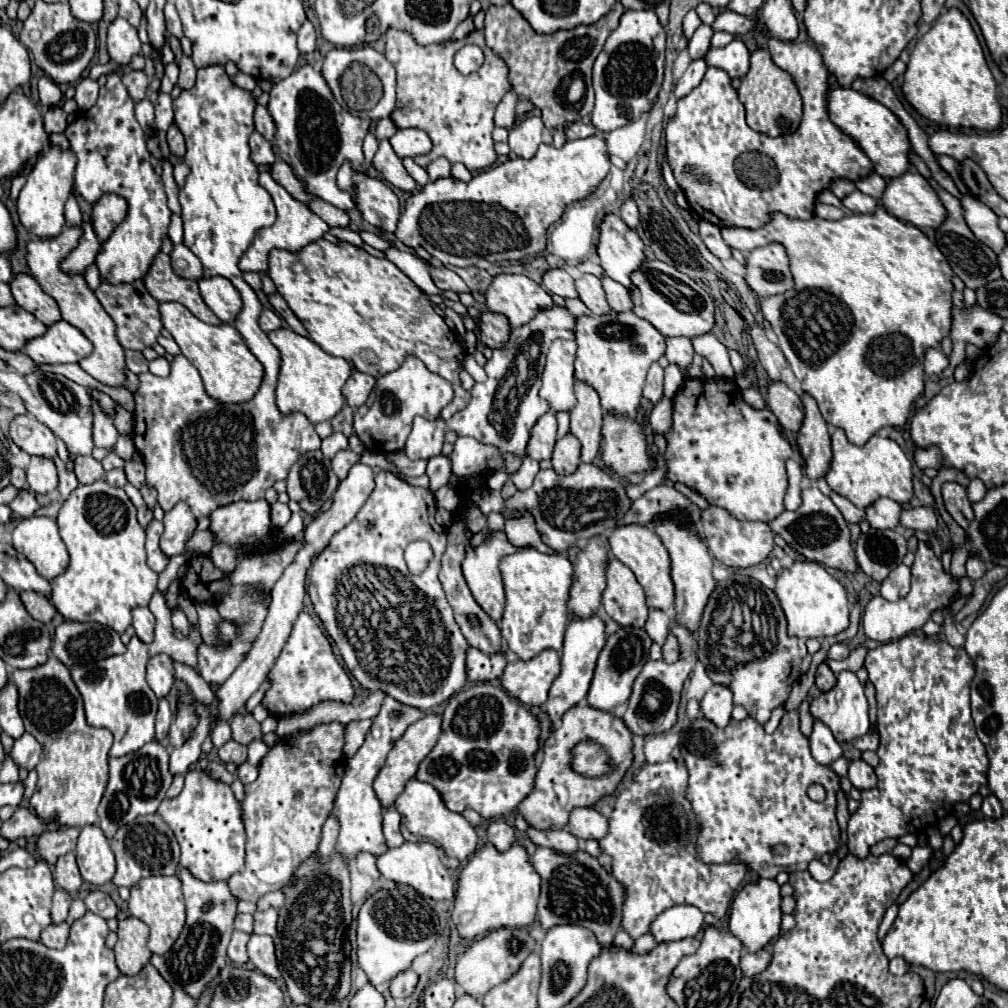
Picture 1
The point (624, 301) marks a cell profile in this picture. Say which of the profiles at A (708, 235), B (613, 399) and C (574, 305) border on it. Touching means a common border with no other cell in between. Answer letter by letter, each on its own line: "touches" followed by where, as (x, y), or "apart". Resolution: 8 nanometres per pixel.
A: apart
B: touches (624, 311)
C: apart

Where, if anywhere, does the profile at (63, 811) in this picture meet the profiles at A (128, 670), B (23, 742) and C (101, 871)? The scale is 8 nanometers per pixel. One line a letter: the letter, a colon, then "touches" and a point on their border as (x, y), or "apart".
A: touches (84, 713)
B: touches (39, 744)
C: touches (89, 824)

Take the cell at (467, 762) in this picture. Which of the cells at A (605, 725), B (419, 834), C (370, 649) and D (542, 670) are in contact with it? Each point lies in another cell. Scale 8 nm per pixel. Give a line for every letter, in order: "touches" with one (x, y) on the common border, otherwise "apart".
A: touches (532, 786)
B: touches (439, 794)
C: touches (455, 693)
D: touches (515, 698)

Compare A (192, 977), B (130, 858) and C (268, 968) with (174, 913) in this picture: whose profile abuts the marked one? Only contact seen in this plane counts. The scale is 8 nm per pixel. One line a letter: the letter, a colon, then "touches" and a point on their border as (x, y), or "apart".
A: touches (185, 918)
B: touches (151, 875)
C: apart

